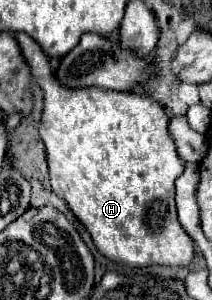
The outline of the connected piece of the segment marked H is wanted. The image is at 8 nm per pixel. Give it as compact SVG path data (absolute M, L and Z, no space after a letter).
M20 32L16 34L16 40L22 48L22 54L32 70L32 76L44 90L44 110L42 110L42 120L40 120L40 138L46 146L46 154L48 154L48 170L50 170L50 182L52 182L52 190L66 200L66 204L70 206L70 210L74 212L76 218L80 218L80 222L88 228L96 248L110 260L120 262L120 264L128 264L128 266L150 266L150 264L162 264L162 266L186 266L192 258L194 258L194 242L192 238L186 234L186 230L180 226L178 218L176 218L176 202L174 202L174 180L184 172L182 160L176 152L174 140L168 136L168 114L164 110L164 106L160 102L156 102L150 96L140 96L136 92L108 92L102 88L66 88L62 86L52 70L50 70L50 58L44 54L44 50L40 48L40 44L30 38L28 34Z

